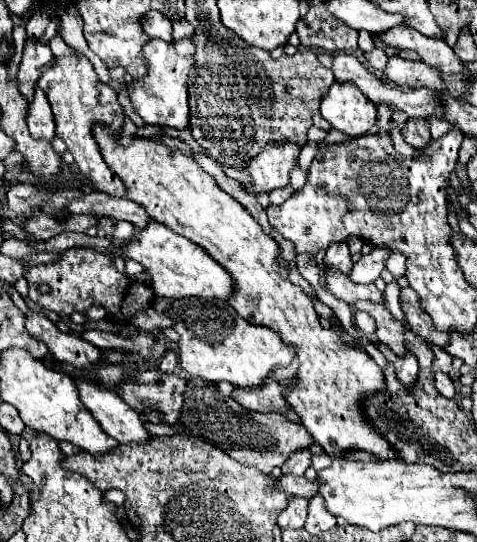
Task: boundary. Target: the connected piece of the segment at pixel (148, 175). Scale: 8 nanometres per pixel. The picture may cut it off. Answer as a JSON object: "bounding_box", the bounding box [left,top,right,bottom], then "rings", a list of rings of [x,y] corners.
{"bounding_box":[93,122,399,458],"rings":[[[103,122],[93,124],[93,138],[103,154],[103,160],[107,166],[125,182],[127,186],[127,198],[145,206],[149,216],[173,232],[189,238],[191,242],[199,244],[205,248],[221,266],[225,266],[227,272],[233,274],[235,278],[235,292],[227,300],[245,320],[251,320],[251,324],[263,324],[265,328],[271,328],[277,332],[283,340],[295,346],[297,358],[299,358],[299,384],[291,392],[287,392],[287,402],[293,406],[293,410],[299,414],[303,426],[309,430],[309,434],[323,446],[327,454],[341,456],[343,452],[353,452],[353,450],[363,450],[379,458],[399,458],[395,454],[395,448],[383,440],[383,434],[367,420],[363,402],[367,396],[375,396],[379,392],[385,392],[385,376],[383,370],[361,350],[361,348],[351,348],[339,340],[339,336],[333,330],[325,330],[319,324],[319,316],[313,308],[313,302],[305,296],[305,292],[291,284],[289,280],[283,280],[277,274],[277,264],[275,258],[279,254],[277,242],[267,236],[261,226],[251,218],[251,214],[227,192],[223,192],[207,172],[203,172],[193,158],[185,156],[183,152],[171,152],[167,146],[151,140],[151,138],[139,138],[133,136],[131,144],[123,144],[123,132],[115,132]]]}

